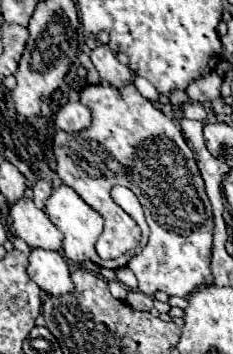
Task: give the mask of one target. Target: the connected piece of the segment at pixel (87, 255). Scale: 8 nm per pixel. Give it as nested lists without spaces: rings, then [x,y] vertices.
[[[61,184],[61,186],[49,196],[45,212],[47,212],[49,220],[63,232],[63,236],[65,236],[65,240],[63,240],[63,252],[65,252],[65,256],[67,256],[69,260],[73,260],[73,262],[91,260],[91,262],[95,262],[95,264],[99,264],[99,266],[103,266],[103,268],[113,268],[113,270],[115,270],[115,268],[125,266],[125,264],[129,262],[129,258],[135,254],[135,252],[127,252],[123,258],[101,260],[101,258],[97,256],[97,252],[95,252],[95,242],[97,242],[97,238],[99,238],[99,234],[101,234],[101,230],[103,230],[103,218],[101,218],[95,210],[91,210],[91,208],[81,200],[81,196],[77,196],[77,192],[75,192],[73,188],[69,188],[69,186],[65,186],[65,184]]]

